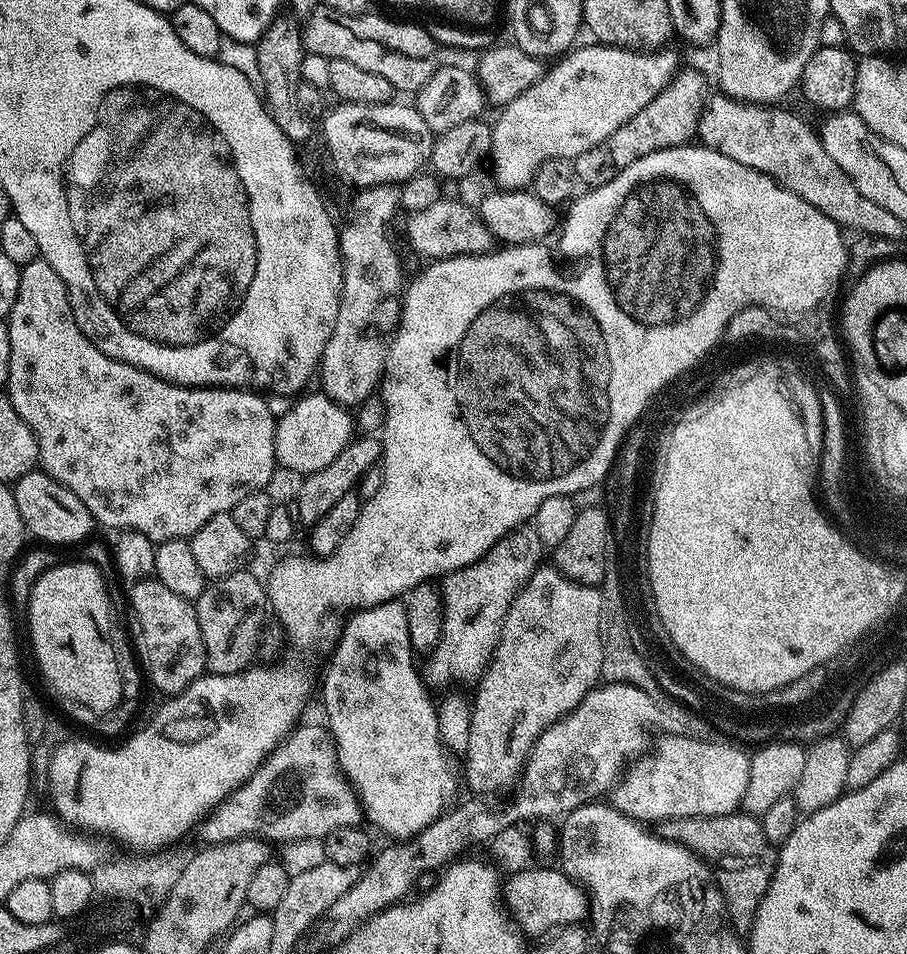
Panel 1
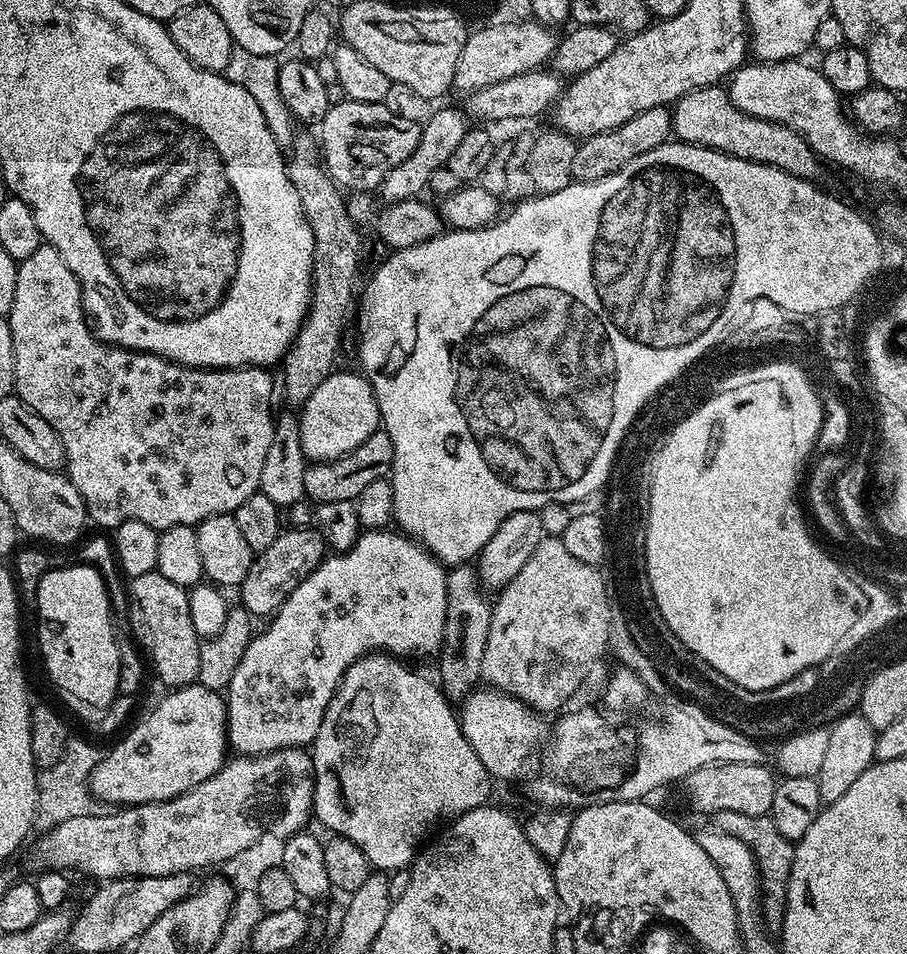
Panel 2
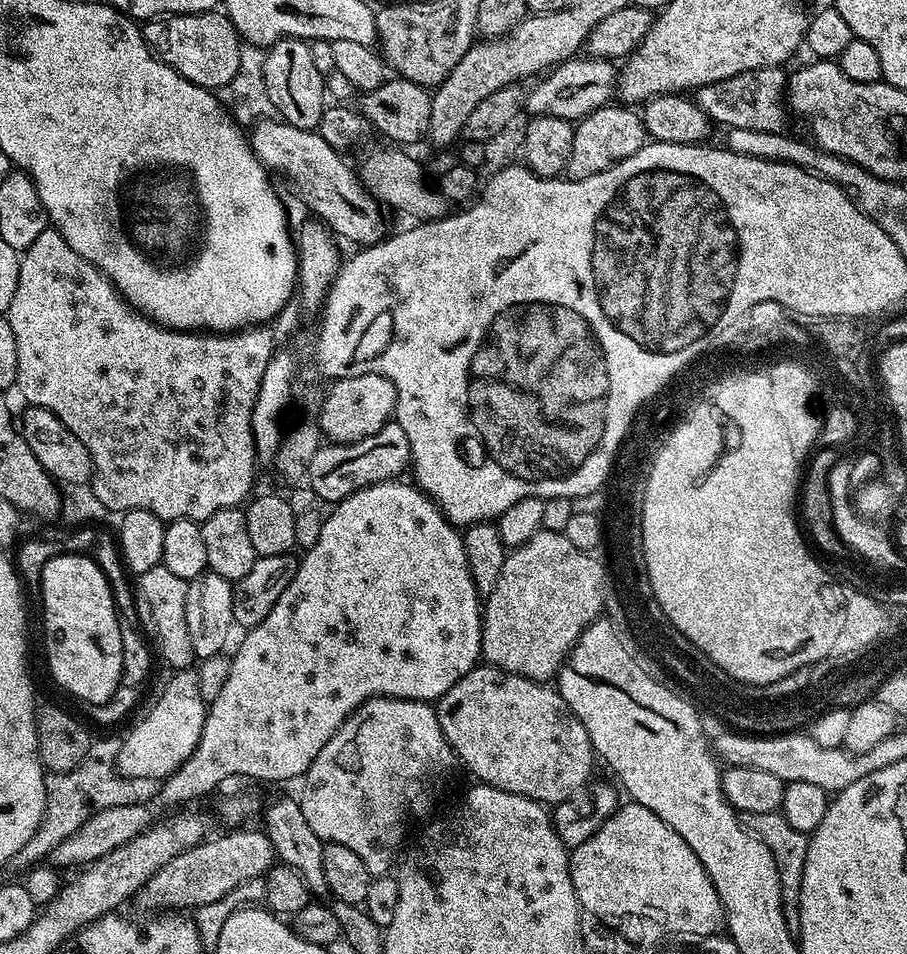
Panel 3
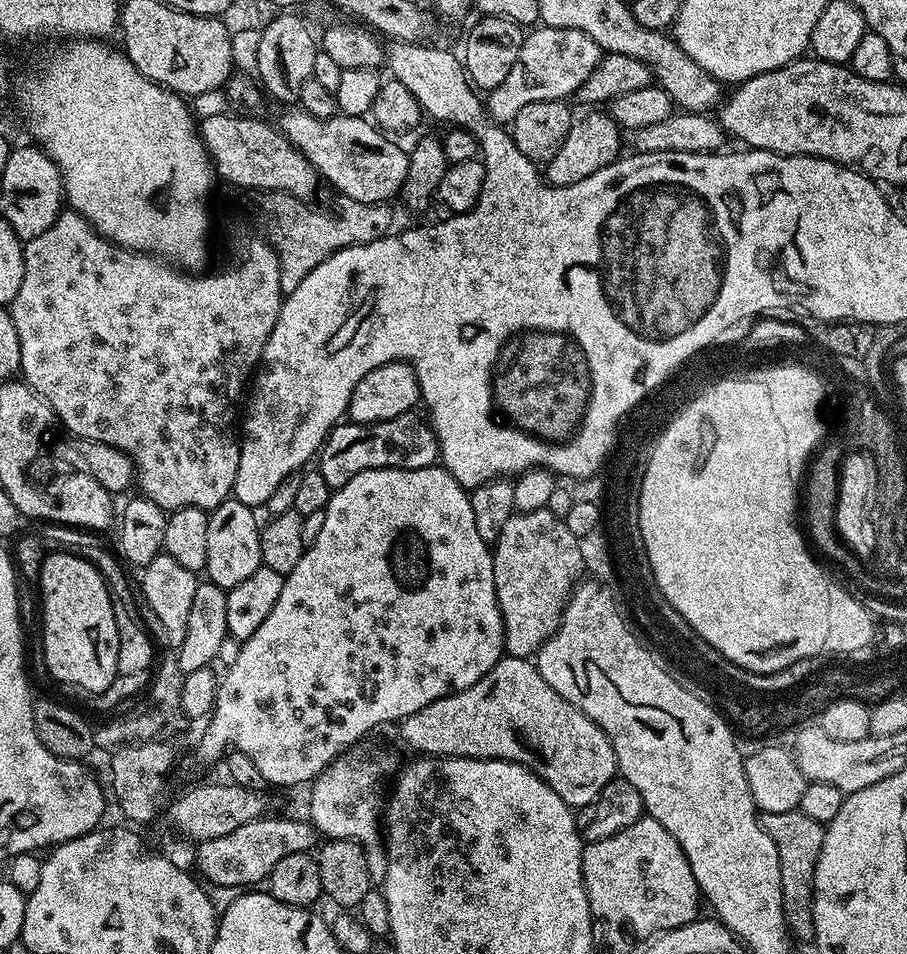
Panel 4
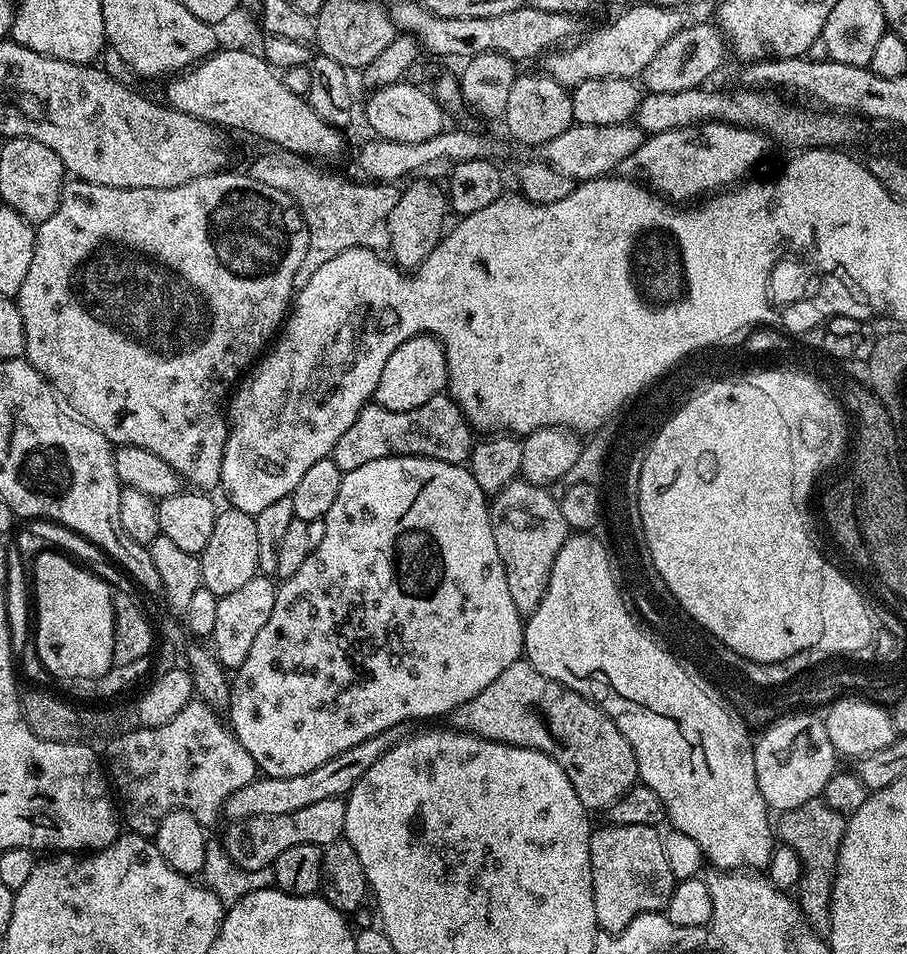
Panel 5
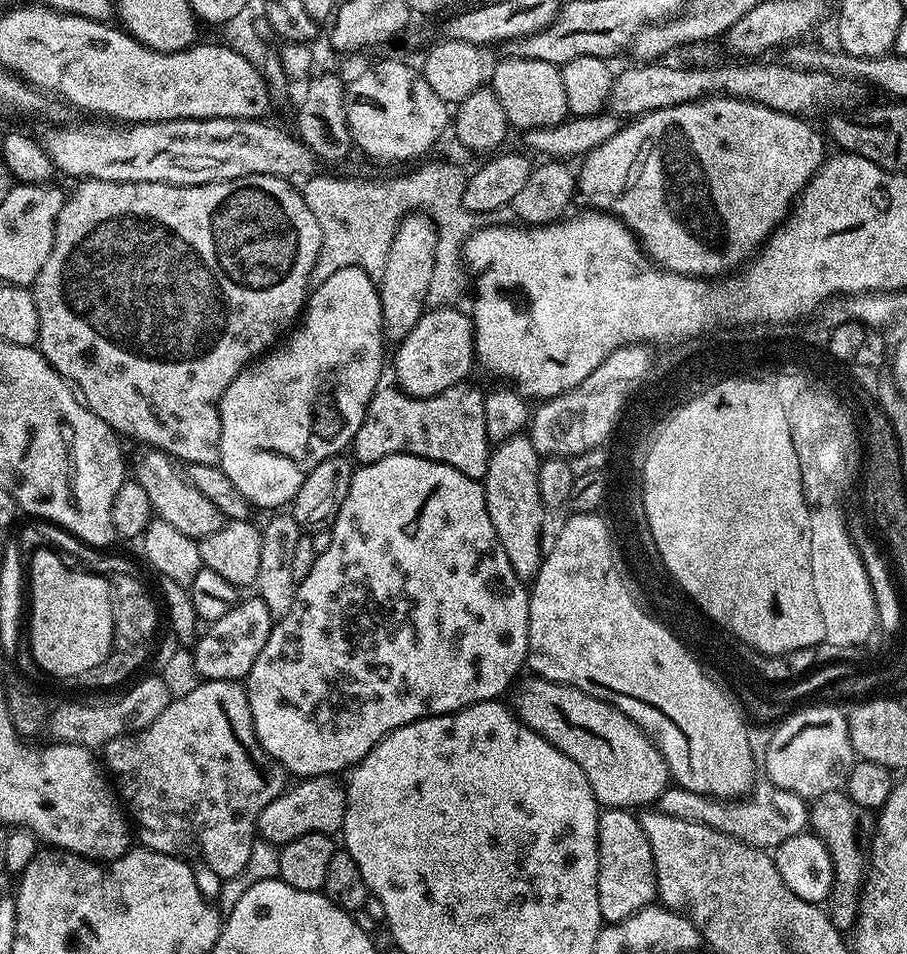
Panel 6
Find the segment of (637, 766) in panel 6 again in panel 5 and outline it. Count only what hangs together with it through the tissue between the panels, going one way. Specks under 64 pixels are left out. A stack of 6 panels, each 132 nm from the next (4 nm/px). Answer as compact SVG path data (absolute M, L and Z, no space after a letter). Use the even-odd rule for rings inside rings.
M523 658L515 660L482 694L450 713L453 729L494 742L533 748L558 762L589 810L606 810L638 782L638 762L626 734L591 700L538 674Z

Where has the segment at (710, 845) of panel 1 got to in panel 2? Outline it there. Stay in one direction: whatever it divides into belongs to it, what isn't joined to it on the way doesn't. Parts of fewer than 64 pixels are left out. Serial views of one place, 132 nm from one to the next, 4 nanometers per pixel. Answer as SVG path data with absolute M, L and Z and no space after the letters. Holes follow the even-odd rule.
M726 810L725 812L715 813L714 820L716 820L714 821L714 827L717 832L730 834L734 838L738 838L738 842L746 842L746 846L754 854L756 865L760 871L764 926L769 933L779 933L786 914L786 898L790 886L790 866L794 862L793 841L782 838L778 826L774 826L771 815L755 816L754 814L738 814L734 810Z

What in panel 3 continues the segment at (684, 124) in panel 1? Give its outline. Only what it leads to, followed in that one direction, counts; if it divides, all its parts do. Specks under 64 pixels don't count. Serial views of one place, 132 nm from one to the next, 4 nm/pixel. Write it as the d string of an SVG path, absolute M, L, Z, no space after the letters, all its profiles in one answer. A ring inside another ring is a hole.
M620 102L603 104L589 116L583 116L574 127L574 146L570 150L567 179L594 178L594 174L602 174L602 170L630 158L630 154L638 154L649 140L643 115L635 107Z

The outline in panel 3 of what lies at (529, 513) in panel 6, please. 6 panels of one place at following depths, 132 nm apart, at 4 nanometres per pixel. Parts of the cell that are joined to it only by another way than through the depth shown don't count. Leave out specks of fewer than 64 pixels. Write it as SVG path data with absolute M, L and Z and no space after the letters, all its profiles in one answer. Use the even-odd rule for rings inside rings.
M541 530L534 533L530 539L524 544L519 544L518 547L511 549L505 555L502 562L502 574L498 574L498 582L494 582L494 590L486 597L482 604L482 631L480 633L480 650L483 659L487 661L493 668L501 668L510 674L518 674L525 676L531 680L548 682L559 673L564 661L568 659L568 655L572 653L572 648L578 642L578 638L583 634L593 622L600 618L601 612L605 608L605 595L608 590L608 573L606 564L603 559L599 560L599 555L591 552L583 552L578 550L578 546L573 546L570 538L564 536L563 531L547 532Z

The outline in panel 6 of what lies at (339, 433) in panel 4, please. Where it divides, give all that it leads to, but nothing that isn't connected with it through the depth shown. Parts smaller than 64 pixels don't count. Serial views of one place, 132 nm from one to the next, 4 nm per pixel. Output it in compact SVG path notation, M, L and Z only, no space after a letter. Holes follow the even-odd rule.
M465 382L423 400L406 394L399 386L391 387L377 388L370 398L362 426L358 426L358 434L354 434L350 445L355 463L373 464L394 454L410 454L454 466L454 470L466 474L466 478L483 481L490 451L486 434L485 393L479 392L472 382Z

